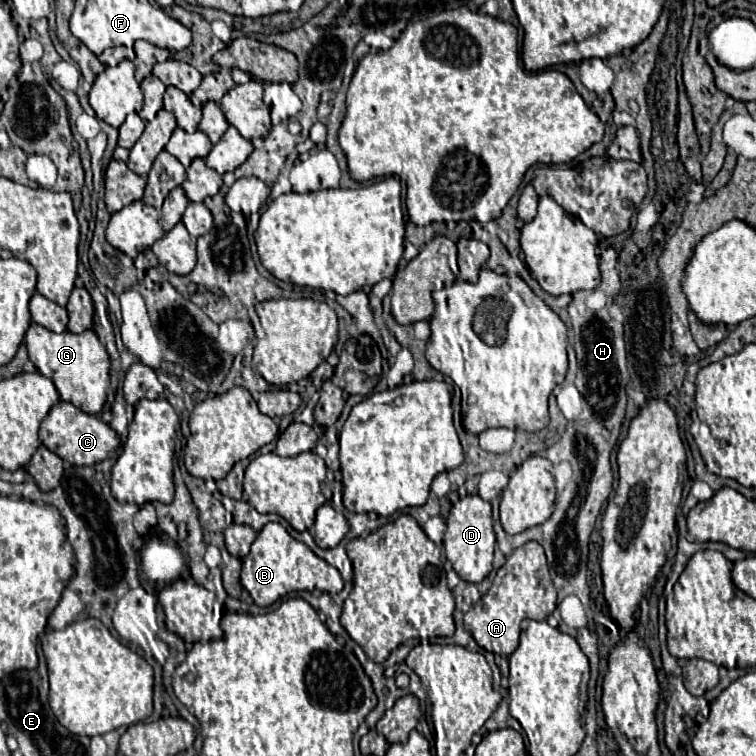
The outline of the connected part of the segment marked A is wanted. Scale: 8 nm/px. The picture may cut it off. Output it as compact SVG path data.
M528 541L526 545L512 551L506 563L498 569L496 579L488 593L464 615L464 627L472 633L476 643L500 655L512 655L518 647L520 623L522 619L546 619L556 609L556 589L548 575L548 565L544 557L544 549L536 541Z

